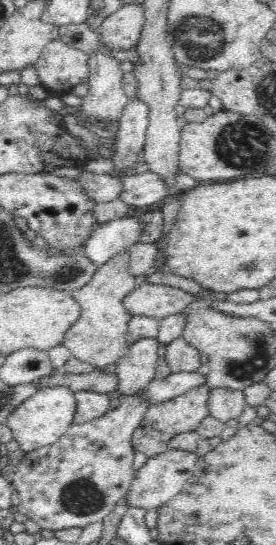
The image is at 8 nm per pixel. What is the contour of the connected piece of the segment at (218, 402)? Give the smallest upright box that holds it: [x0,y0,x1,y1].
[208,388,246,422]

